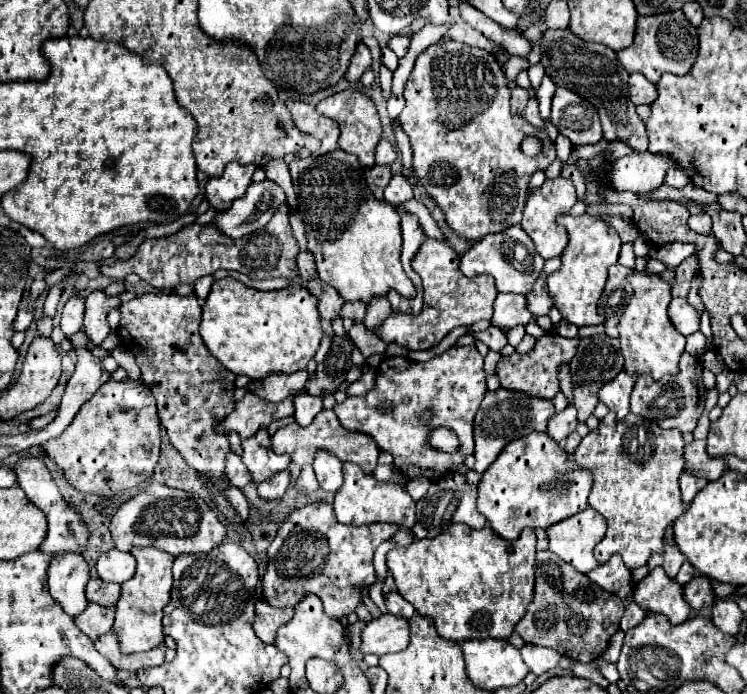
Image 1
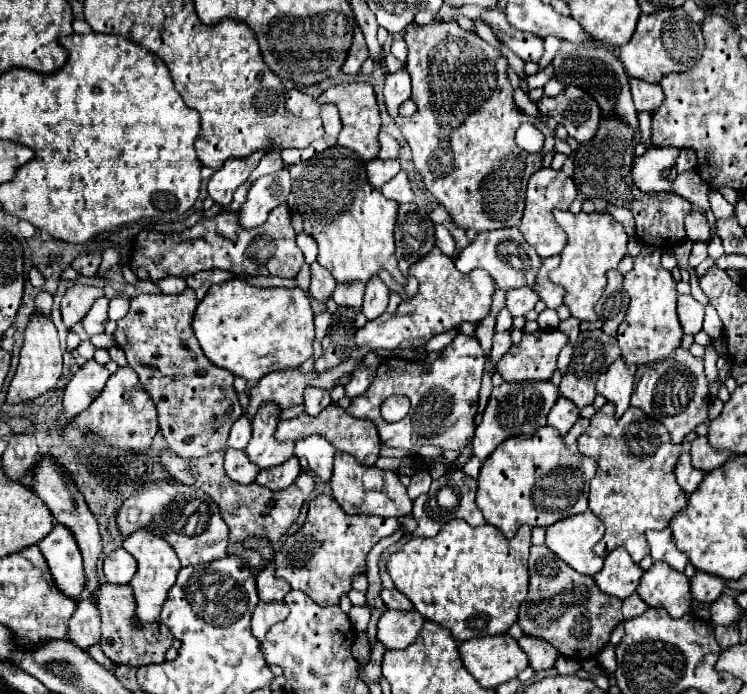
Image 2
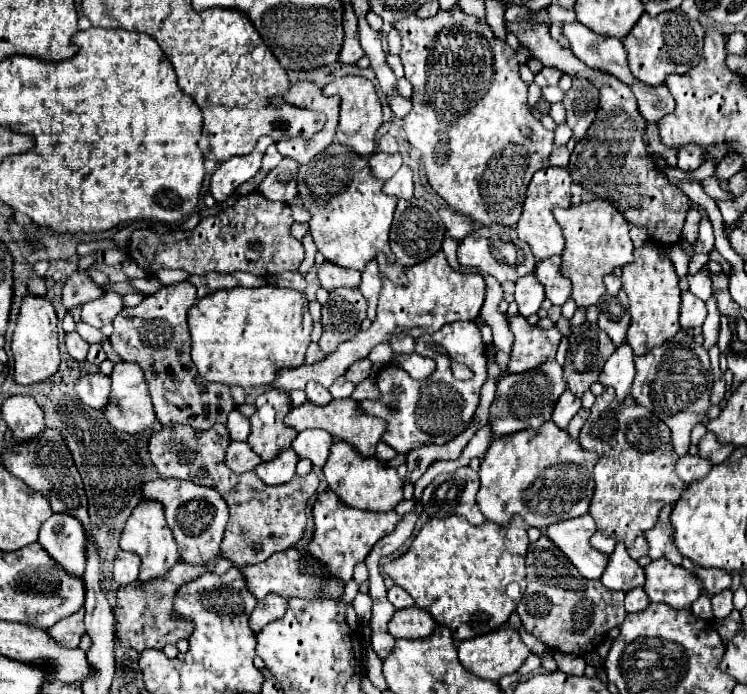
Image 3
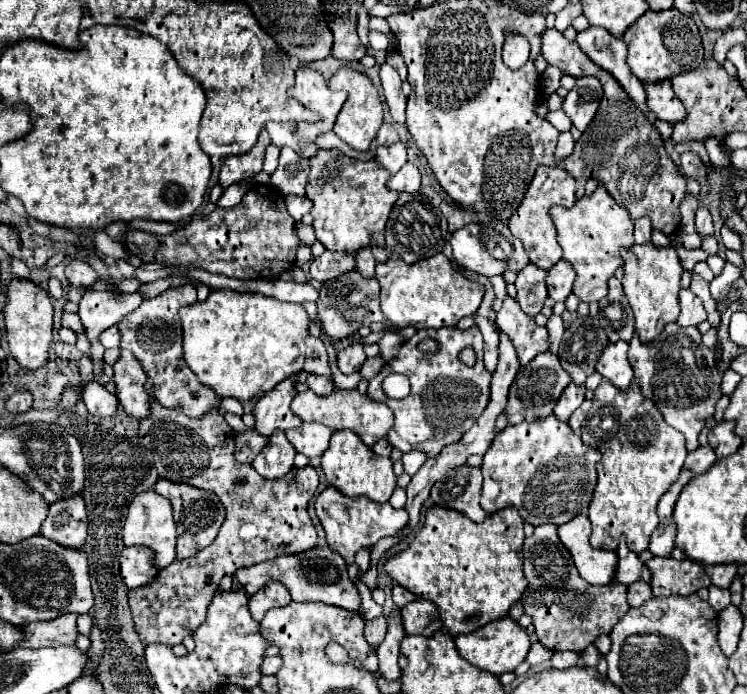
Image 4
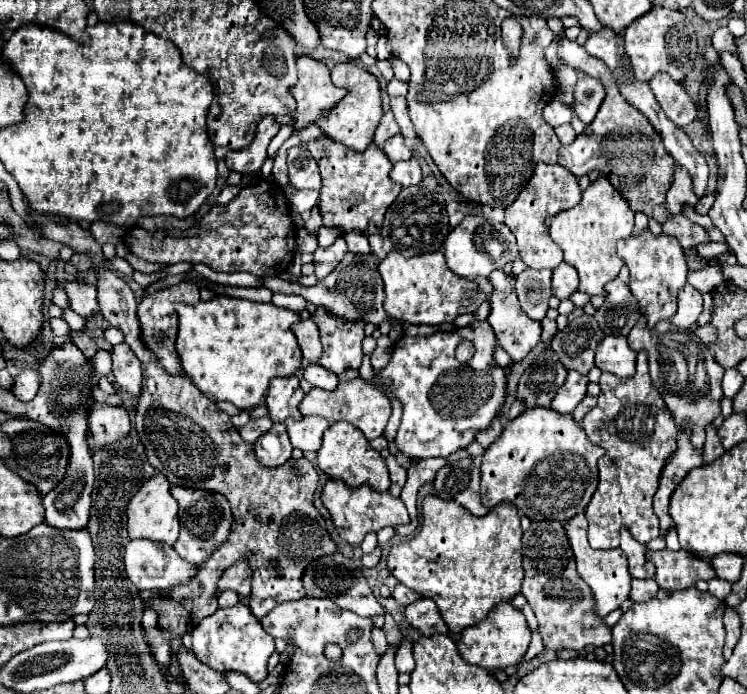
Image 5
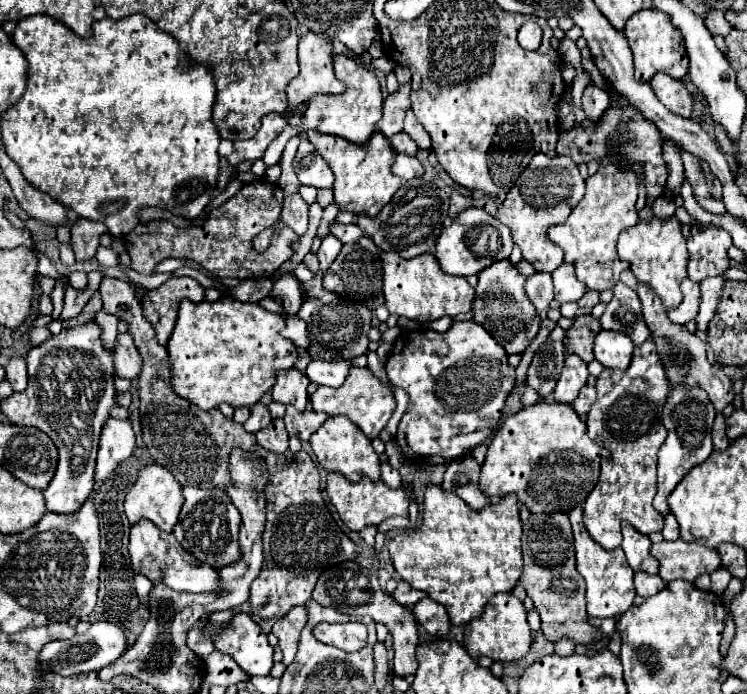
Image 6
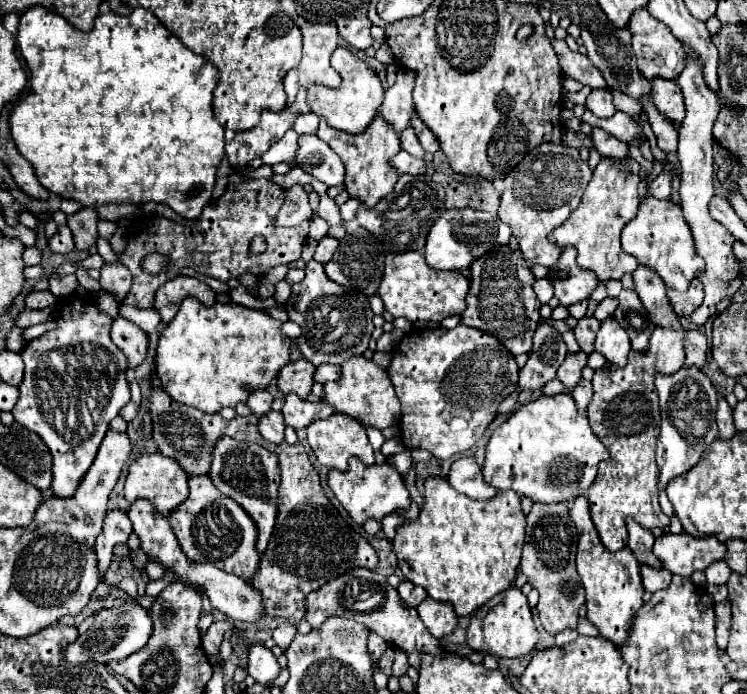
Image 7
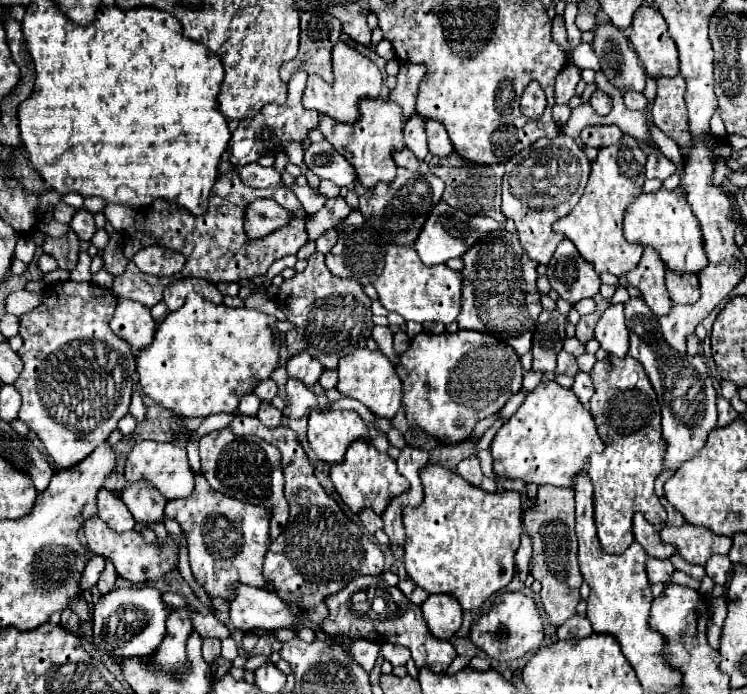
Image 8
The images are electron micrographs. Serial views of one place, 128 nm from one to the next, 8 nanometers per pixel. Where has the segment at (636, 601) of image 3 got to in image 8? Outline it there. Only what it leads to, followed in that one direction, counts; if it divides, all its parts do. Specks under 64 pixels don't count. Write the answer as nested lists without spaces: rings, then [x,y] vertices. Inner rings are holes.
[[[648,558],[646,560],[646,572],[648,572],[648,580],[652,584],[656,582],[668,582],[670,574],[674,572],[674,566],[670,564],[670,560],[658,560],[658,558]]]

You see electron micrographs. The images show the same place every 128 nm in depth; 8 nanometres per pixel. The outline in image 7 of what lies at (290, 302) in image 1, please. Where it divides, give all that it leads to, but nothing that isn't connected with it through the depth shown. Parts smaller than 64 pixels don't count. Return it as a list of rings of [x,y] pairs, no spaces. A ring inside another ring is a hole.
[[[188,296],[182,304],[178,314],[166,328],[160,332],[158,348],[154,356],[154,372],[160,382],[160,388],[174,400],[184,406],[194,406],[206,414],[216,414],[220,408],[236,406],[238,402],[246,402],[246,398],[256,392],[264,390],[270,380],[280,372],[284,364],[288,364],[290,344],[288,336],[282,334],[278,320],[268,316],[266,312],[252,310],[240,304],[214,304],[206,306],[196,298]]]

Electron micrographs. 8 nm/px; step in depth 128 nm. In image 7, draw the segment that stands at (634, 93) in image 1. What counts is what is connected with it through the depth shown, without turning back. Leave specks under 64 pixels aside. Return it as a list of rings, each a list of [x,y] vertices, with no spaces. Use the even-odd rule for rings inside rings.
[[[654,80],[652,100],[658,112],[672,124],[680,124],[680,120],[684,120],[684,100],[676,80]]]

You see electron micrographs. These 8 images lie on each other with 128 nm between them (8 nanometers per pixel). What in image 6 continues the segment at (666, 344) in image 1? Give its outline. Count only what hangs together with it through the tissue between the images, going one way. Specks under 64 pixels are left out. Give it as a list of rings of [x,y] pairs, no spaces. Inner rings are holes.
[[[652,216],[650,220],[640,220],[636,226],[624,230],[618,238],[618,256],[630,262],[630,270],[640,282],[646,282],[654,288],[654,292],[662,298],[666,308],[680,304],[680,282],[686,278],[688,250],[686,238],[682,234],[682,224],[676,216],[670,216],[666,220]]]

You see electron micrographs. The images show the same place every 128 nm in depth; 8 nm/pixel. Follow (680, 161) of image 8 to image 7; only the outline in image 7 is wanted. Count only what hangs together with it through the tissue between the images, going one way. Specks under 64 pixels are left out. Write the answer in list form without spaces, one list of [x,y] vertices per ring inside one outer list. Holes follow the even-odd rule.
[[[612,92],[612,98],[614,98],[616,110],[628,114],[630,118],[640,118],[642,116],[642,106],[632,96],[626,96],[626,94],[620,94],[620,92]]]

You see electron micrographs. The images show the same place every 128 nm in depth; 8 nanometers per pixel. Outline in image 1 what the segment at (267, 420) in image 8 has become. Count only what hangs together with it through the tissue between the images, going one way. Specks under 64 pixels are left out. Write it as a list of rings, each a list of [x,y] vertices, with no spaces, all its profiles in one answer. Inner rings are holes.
[[[282,470],[282,472],[274,474],[272,478],[258,484],[258,496],[264,500],[280,500],[284,496],[288,484],[290,484],[290,472]]]

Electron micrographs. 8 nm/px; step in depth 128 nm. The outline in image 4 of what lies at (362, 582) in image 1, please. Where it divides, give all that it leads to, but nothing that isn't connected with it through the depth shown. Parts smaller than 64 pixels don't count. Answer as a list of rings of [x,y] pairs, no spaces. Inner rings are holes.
[[[334,486],[324,488],[316,498],[316,514],[324,526],[330,548],[340,552],[348,564],[354,562],[354,556],[362,546],[372,546],[380,538],[390,536],[408,524],[408,512],[404,508],[392,508],[388,502],[372,502],[366,496],[348,498]]]

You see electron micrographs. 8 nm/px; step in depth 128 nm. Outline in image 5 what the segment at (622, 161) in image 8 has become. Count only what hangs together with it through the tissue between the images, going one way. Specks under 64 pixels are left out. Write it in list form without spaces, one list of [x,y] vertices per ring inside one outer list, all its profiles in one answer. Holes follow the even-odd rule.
[[[598,176],[586,190],[582,200],[562,214],[548,218],[548,230],[552,240],[562,248],[564,262],[574,266],[580,274],[580,292],[590,296],[604,294],[604,286],[614,280],[624,266],[624,260],[616,254],[616,242],[632,234],[634,228],[634,210],[628,206],[626,198],[610,184],[606,176]]]

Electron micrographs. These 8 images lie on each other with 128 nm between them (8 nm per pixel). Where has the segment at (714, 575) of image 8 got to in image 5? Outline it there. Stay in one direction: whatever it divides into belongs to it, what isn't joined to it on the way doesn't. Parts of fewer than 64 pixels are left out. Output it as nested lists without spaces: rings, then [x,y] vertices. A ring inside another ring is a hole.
[[[712,578],[708,580],[708,592],[712,592],[712,596],[724,600],[728,594],[730,594],[730,582],[728,580],[722,580],[722,578]]]

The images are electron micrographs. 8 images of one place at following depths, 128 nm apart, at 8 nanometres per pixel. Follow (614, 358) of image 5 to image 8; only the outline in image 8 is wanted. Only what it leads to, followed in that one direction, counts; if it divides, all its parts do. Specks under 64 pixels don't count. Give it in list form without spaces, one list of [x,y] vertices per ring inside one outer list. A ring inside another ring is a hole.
[[[610,304],[600,322],[596,324],[594,338],[600,346],[614,356],[624,356],[628,352],[628,328],[624,322],[624,304]]]

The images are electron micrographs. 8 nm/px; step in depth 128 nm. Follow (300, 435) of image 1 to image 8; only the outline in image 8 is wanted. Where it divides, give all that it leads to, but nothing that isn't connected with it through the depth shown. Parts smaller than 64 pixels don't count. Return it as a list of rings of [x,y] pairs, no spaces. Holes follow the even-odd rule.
[[[356,350],[344,358],[340,358],[338,364],[338,386],[336,386],[344,396],[360,400],[366,408],[370,408],[376,416],[382,418],[394,418],[402,404],[402,380],[396,374],[396,368],[392,362],[380,352],[380,350]]]

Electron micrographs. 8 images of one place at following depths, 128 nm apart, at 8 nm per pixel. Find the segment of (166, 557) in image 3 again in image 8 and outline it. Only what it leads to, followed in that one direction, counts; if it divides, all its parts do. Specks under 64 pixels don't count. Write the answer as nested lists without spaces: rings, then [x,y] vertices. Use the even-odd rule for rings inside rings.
[[[154,440],[136,442],[132,452],[128,454],[124,476],[128,482],[136,482],[136,480],[146,478],[148,482],[152,482],[158,488],[158,492],[166,500],[188,498],[194,490],[194,474],[188,466],[186,448],[182,444],[176,444],[176,442],[154,442]]]

